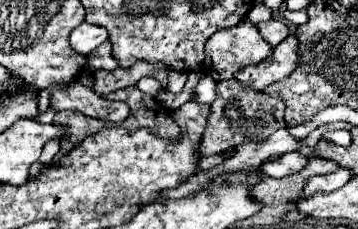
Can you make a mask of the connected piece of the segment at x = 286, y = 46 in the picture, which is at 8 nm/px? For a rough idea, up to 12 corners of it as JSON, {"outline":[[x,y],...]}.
{"outline":[[291,34],[271,58],[235,72],[251,90],[287,78],[297,68],[297,38]]}

